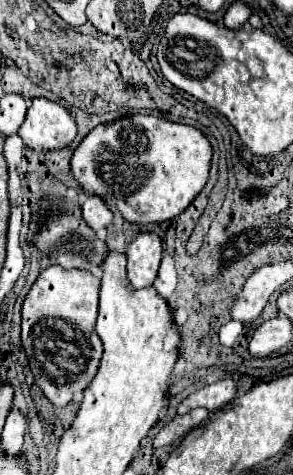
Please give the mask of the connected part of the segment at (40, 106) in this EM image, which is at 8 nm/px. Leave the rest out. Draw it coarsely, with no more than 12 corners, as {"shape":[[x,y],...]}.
{"shape":[[32,99],[18,135],[34,151],[74,141],[62,105]]}

